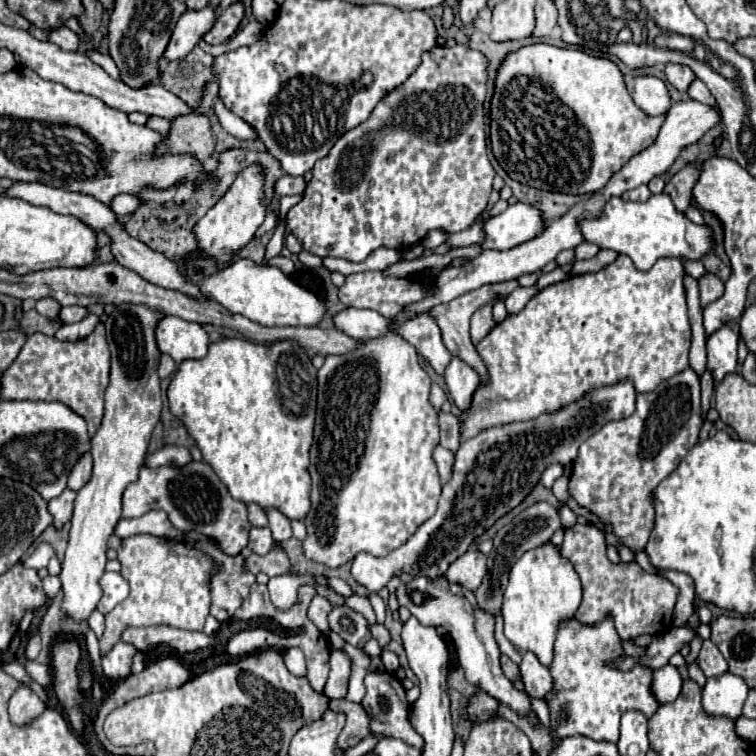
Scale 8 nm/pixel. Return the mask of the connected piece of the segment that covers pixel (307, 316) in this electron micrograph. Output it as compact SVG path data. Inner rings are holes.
M235 259L233 263L225 265L221 271L213 275L193 275L193 283L201 287L201 291L221 303L227 311L245 315L247 319L261 323L265 327L285 327L285 325L301 325L301 327L317 327L327 309L323 303L307 289L293 283L289 277L285 277L277 267L263 267L249 259Z

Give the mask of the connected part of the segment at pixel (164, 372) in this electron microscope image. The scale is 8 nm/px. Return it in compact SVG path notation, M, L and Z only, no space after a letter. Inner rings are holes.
M161 355L161 363L159 363L159 377L165 379L165 377L169 377L175 369L177 369L177 363L175 363L169 355Z

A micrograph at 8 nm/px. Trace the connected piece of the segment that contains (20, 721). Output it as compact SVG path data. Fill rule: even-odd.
M23 685L13 693L9 701L9 717L11 717L11 723L17 727L29 725L45 709L47 709L45 701L41 701L29 687L23 687Z

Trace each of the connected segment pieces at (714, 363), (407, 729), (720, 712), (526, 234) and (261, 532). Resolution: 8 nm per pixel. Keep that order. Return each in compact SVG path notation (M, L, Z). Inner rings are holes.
M727 325L707 339L707 369L715 383L737 371L737 343L739 337Z
M369 673L365 677L365 687L367 687L367 695L363 697L361 705L371 715L371 723L369 723L371 733L383 737L397 737L411 747L423 749L423 737L409 723L409 703L405 699L405 689L401 681L393 673Z
M723 673L719 677L709 677L703 687L703 711L711 717L731 717L739 719L743 703L747 699L747 683L733 675Z
M531 203L509 205L501 215L487 219L483 249L507 251L545 231L543 211Z
M253 527L251 533L249 533L249 547L257 555L267 555L275 547L275 539L273 539L273 535L271 535L271 531L267 527L265 529Z

